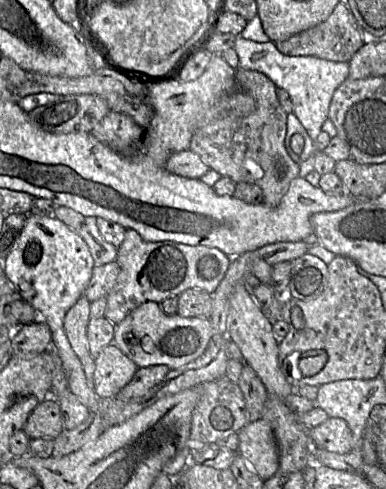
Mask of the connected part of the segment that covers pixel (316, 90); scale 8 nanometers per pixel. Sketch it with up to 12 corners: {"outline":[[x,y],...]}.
{"outline":[[236,35],[239,68],[286,90],[316,141],[348,62]]}

